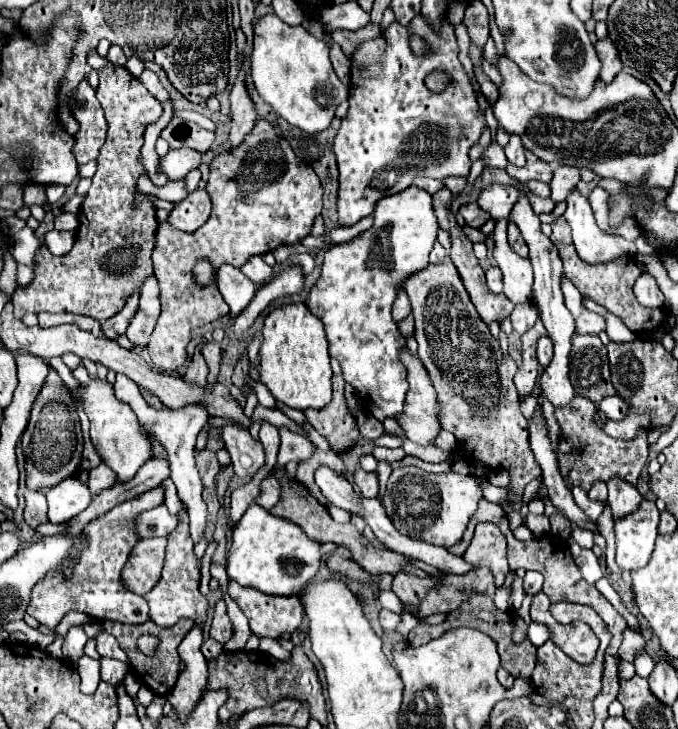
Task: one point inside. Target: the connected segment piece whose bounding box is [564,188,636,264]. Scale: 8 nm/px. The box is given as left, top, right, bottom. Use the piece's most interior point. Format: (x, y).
(592, 245)

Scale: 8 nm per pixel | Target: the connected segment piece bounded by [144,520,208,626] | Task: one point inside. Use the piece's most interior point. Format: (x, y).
(176, 596)

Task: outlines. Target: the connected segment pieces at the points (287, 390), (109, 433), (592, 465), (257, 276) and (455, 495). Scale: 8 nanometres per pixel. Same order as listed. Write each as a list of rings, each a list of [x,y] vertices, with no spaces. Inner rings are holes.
[[[290,304],[284,308],[276,308],[266,316],[262,336],[264,340],[260,346],[260,382],[272,392],[274,400],[294,410],[308,410],[308,408],[322,410],[332,400],[332,384],[330,384],[332,370],[322,322],[310,314],[306,304]]]
[[[82,364],[76,370],[72,370],[72,376],[78,380],[80,386],[76,390],[68,388],[68,392],[90,418],[90,438],[92,438],[92,444],[94,444],[98,456],[102,458],[102,462],[108,468],[112,468],[116,472],[118,484],[130,482],[136,476],[136,472],[140,470],[140,466],[152,458],[152,438],[140,426],[132,408],[126,402],[116,398],[114,386],[108,380],[92,378]]]
[[[576,396],[576,400],[572,400],[568,406],[555,409],[561,431],[558,461],[562,477],[568,486],[582,486],[586,490],[590,490],[594,480],[610,480],[612,476],[622,476],[626,482],[636,486],[648,458],[648,430],[638,432],[634,440],[610,438],[592,424],[594,410],[596,406],[590,404],[590,400],[582,400],[580,396]]]
[[[252,256],[242,268],[240,268],[252,282],[264,282],[274,274],[274,268],[270,268],[260,256]]]
[[[402,466],[390,474],[382,506],[394,528],[404,536],[412,536],[432,546],[450,548],[460,542],[480,498],[482,482],[478,482],[476,476],[462,476],[456,472],[426,474],[414,466]]]

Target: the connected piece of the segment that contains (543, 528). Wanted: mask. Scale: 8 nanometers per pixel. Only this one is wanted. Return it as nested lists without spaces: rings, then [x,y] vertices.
[[[529,513],[526,519],[526,525],[535,535],[540,537],[551,534],[549,517],[545,514],[534,515]]]

